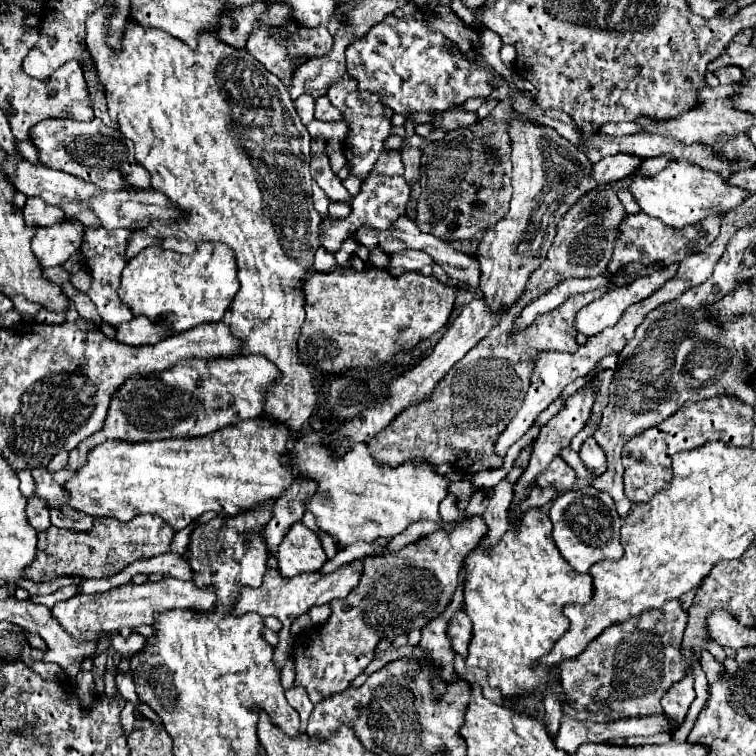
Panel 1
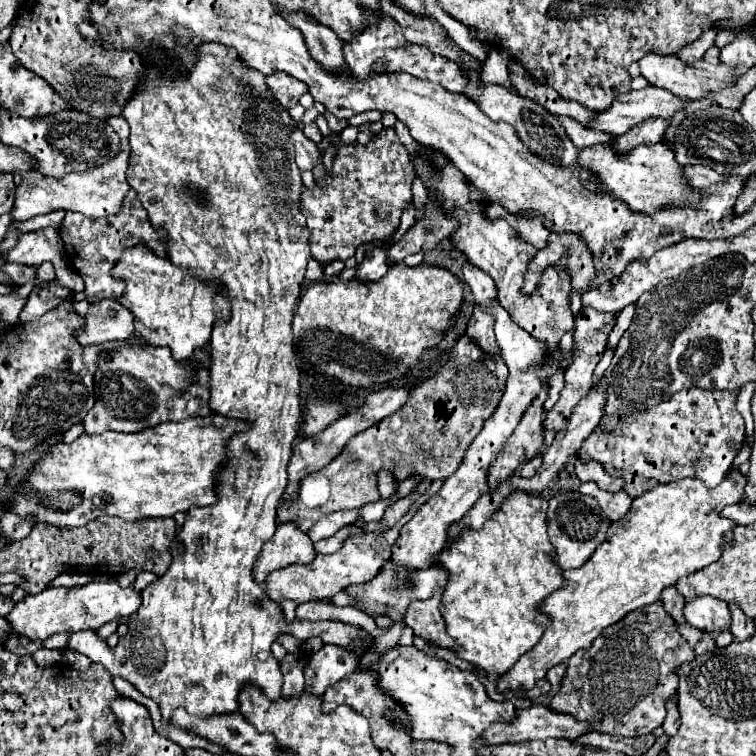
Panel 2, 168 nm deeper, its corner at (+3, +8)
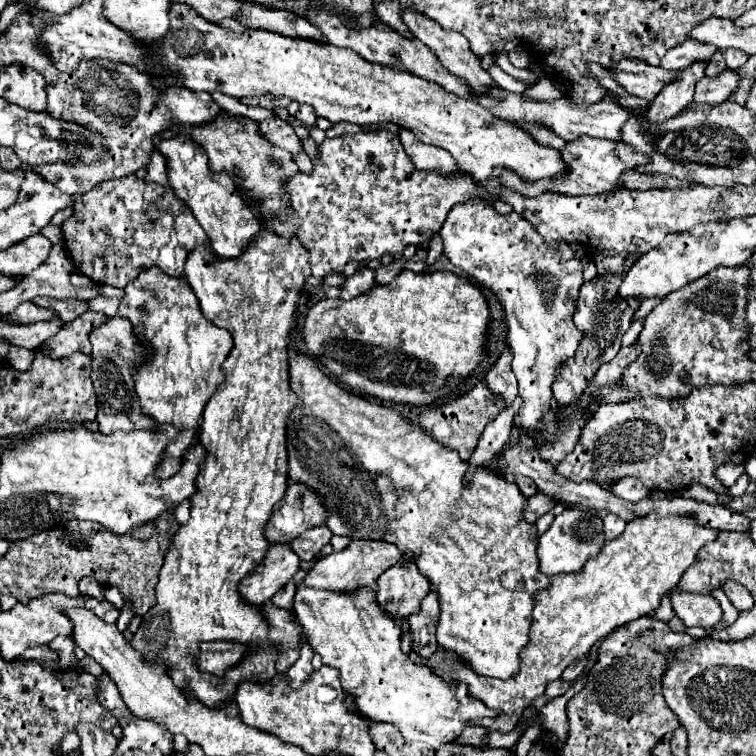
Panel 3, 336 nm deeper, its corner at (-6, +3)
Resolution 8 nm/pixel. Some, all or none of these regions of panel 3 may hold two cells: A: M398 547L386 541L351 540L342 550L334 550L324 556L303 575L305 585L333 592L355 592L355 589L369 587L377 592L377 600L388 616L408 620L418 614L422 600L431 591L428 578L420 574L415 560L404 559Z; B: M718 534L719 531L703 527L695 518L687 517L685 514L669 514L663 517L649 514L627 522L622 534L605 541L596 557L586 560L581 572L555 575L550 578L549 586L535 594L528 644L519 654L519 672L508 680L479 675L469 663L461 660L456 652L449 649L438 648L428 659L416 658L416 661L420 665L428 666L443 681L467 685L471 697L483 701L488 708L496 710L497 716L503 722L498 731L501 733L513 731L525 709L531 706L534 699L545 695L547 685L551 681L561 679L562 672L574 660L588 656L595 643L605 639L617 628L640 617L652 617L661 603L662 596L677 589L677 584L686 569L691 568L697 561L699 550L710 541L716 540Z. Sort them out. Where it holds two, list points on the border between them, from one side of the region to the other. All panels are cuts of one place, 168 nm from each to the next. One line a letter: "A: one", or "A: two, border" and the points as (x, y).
A: two, border (404, 560), (393, 564), (375, 581), (377, 591)
B: one

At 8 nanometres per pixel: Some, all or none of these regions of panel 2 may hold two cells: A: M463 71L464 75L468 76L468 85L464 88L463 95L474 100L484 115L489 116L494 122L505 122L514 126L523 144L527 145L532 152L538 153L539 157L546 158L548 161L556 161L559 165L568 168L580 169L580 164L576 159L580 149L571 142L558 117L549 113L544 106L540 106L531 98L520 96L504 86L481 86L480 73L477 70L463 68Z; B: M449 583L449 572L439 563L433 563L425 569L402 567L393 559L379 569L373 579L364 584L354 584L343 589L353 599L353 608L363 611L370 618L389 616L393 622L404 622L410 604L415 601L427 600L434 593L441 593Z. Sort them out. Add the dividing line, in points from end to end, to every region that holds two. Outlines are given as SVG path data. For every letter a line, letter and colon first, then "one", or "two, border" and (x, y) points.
A: one
B: one

